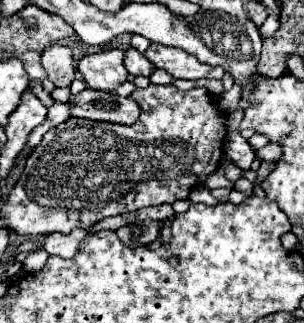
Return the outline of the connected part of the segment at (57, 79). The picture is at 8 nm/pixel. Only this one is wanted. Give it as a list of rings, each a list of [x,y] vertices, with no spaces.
[[[59,44],[47,46],[43,50],[41,62],[43,62],[43,68],[47,72],[47,78],[55,86],[67,88],[73,82],[73,78],[75,78],[75,62],[73,62],[71,48],[59,46]]]

